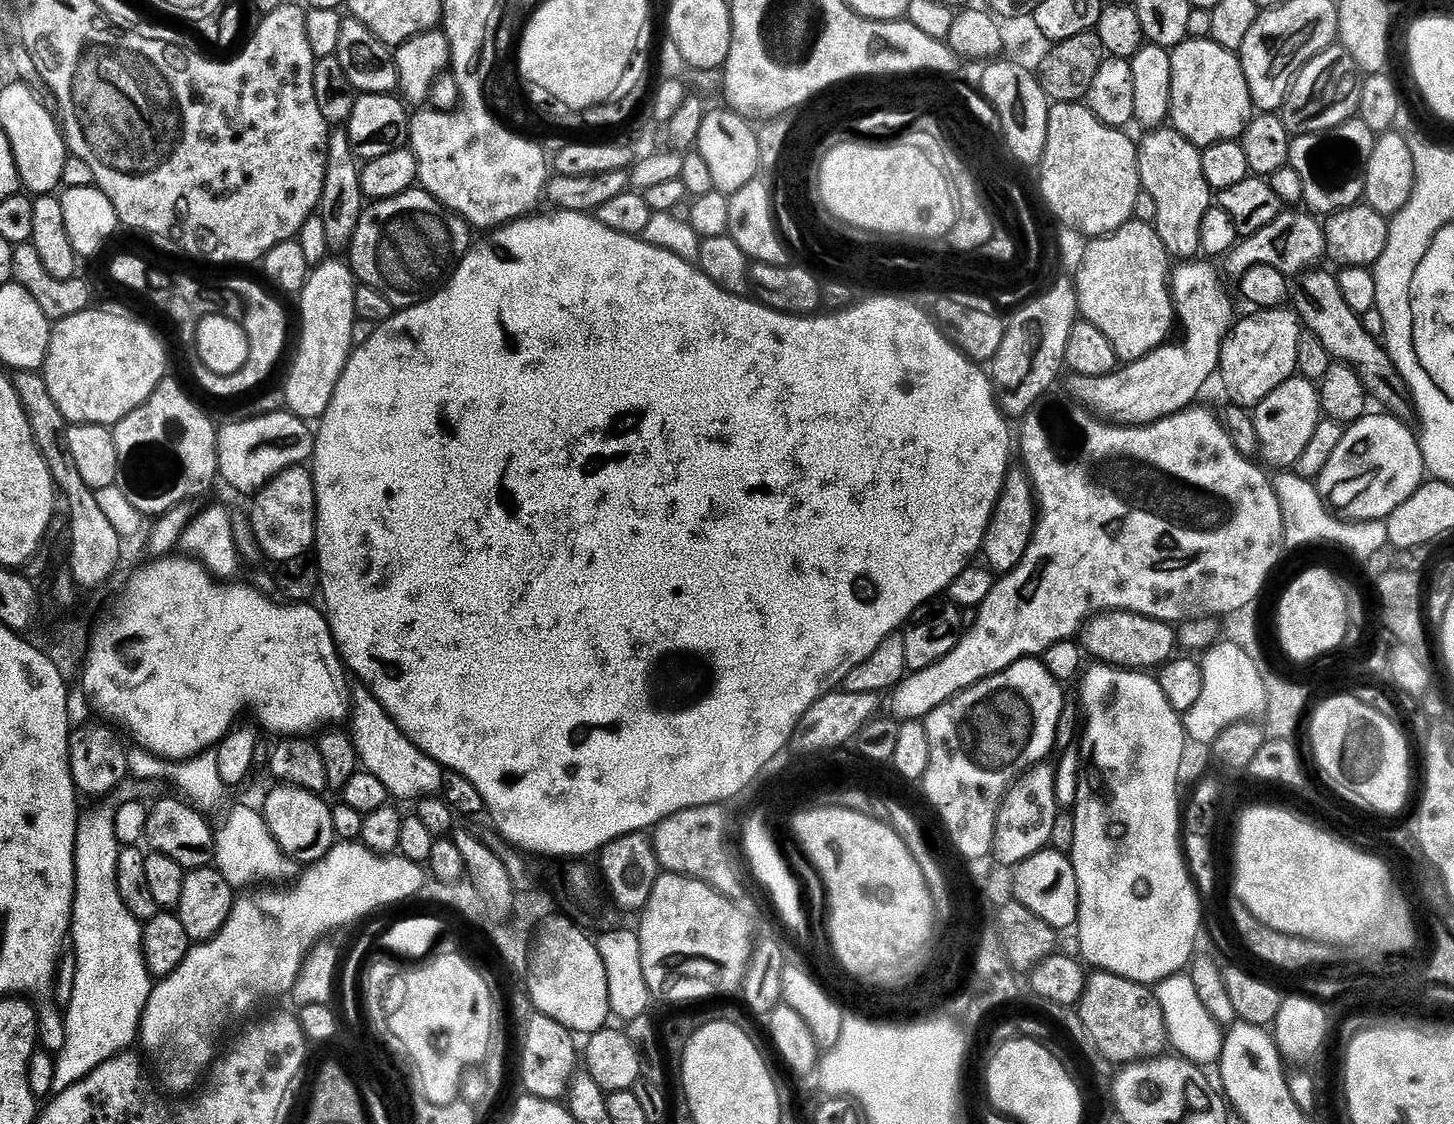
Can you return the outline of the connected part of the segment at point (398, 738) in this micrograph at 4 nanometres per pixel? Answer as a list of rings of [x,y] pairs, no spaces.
[[[361,684],[353,685],[349,693],[349,709],[351,720],[354,718],[350,731],[361,767],[374,774],[386,786],[393,799],[418,801],[435,795],[441,789],[444,770],[440,764],[406,738],[401,728],[390,718],[388,711],[374,698],[370,689]]]

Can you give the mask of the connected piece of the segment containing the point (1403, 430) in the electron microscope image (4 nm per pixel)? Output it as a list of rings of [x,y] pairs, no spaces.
[[[1366,414],[1356,423],[1347,425],[1342,442],[1338,442],[1338,450],[1334,450],[1330,462],[1326,462],[1326,470],[1322,470],[1318,478],[1318,491],[1324,503],[1345,522],[1387,521],[1388,516],[1398,510],[1398,506],[1402,506],[1402,502],[1406,502],[1406,498],[1418,491],[1426,480],[1417,433],[1413,429],[1411,432],[1403,419],[1391,414],[1372,415]]]

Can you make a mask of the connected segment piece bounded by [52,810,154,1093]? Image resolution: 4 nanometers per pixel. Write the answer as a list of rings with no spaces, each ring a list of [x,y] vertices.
[[[106,810],[93,820],[79,821],[76,829],[76,897],[72,903],[72,927],[70,944],[76,947],[76,985],[72,988],[72,1001],[64,1018],[64,1046],[55,1059],[53,1093],[61,1092],[86,1078],[95,1068],[108,1060],[127,1053],[138,1040],[140,1020],[144,1007],[154,987],[154,977],[148,971],[144,957],[144,930],[141,921],[122,902],[118,894],[118,858],[121,845],[118,834],[114,834],[112,812]]]

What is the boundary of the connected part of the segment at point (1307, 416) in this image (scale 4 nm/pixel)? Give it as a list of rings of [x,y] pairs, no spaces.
[[[1300,374],[1282,382],[1282,386],[1274,390],[1274,394],[1270,394],[1254,409],[1256,436],[1263,451],[1268,451],[1280,466],[1295,465],[1296,460],[1302,458],[1302,450],[1306,450],[1310,438],[1314,438],[1314,430],[1318,430],[1321,418],[1320,389],[1313,381]]]

